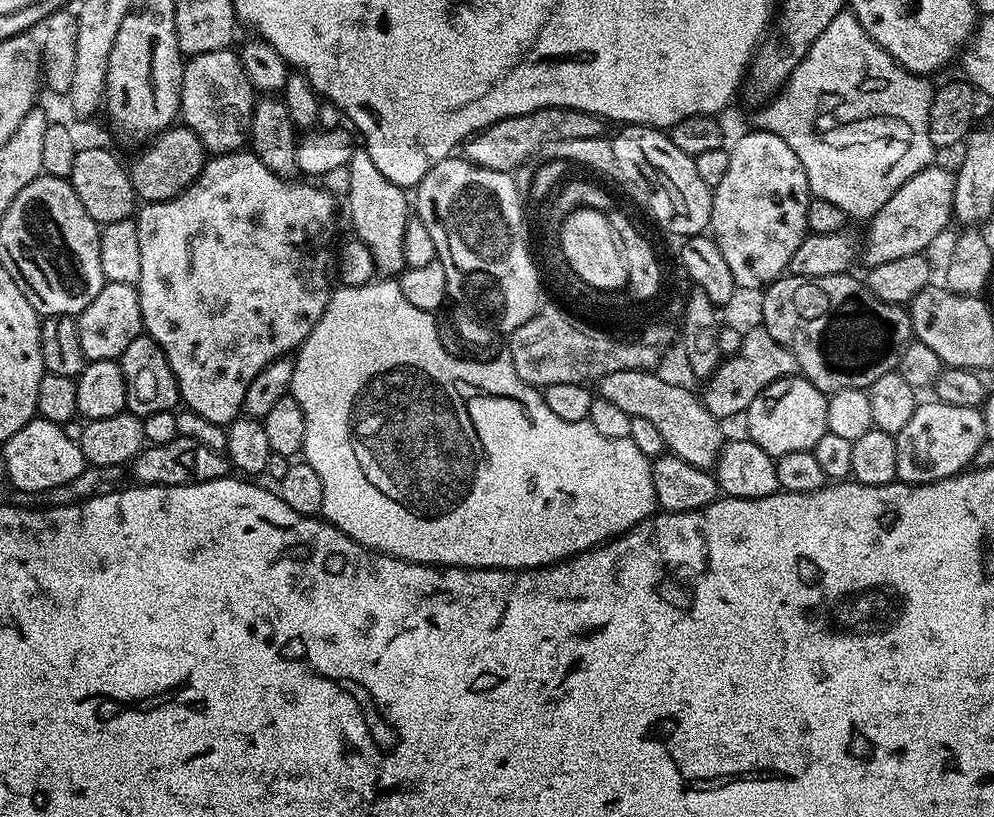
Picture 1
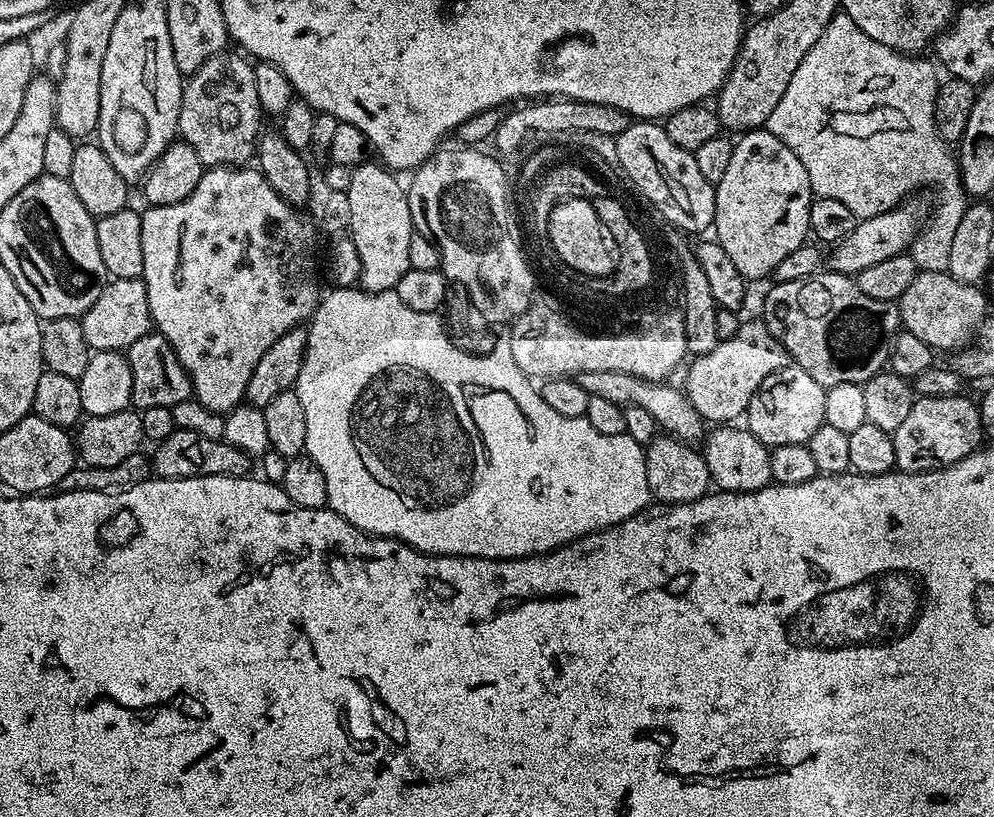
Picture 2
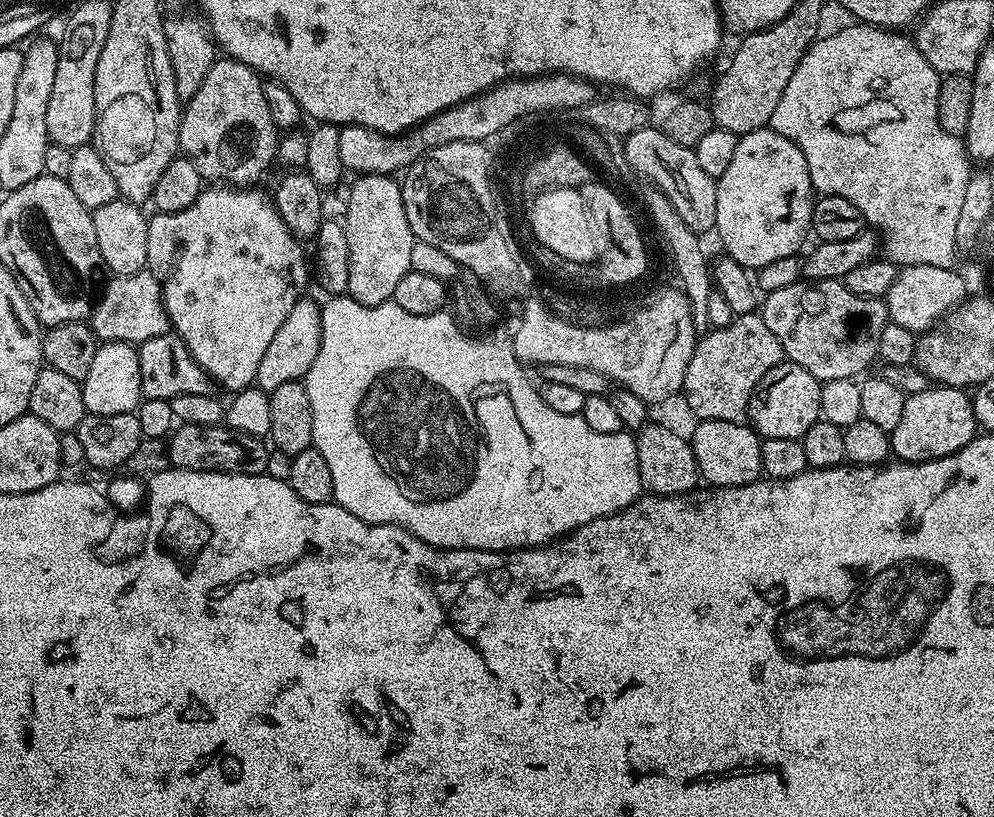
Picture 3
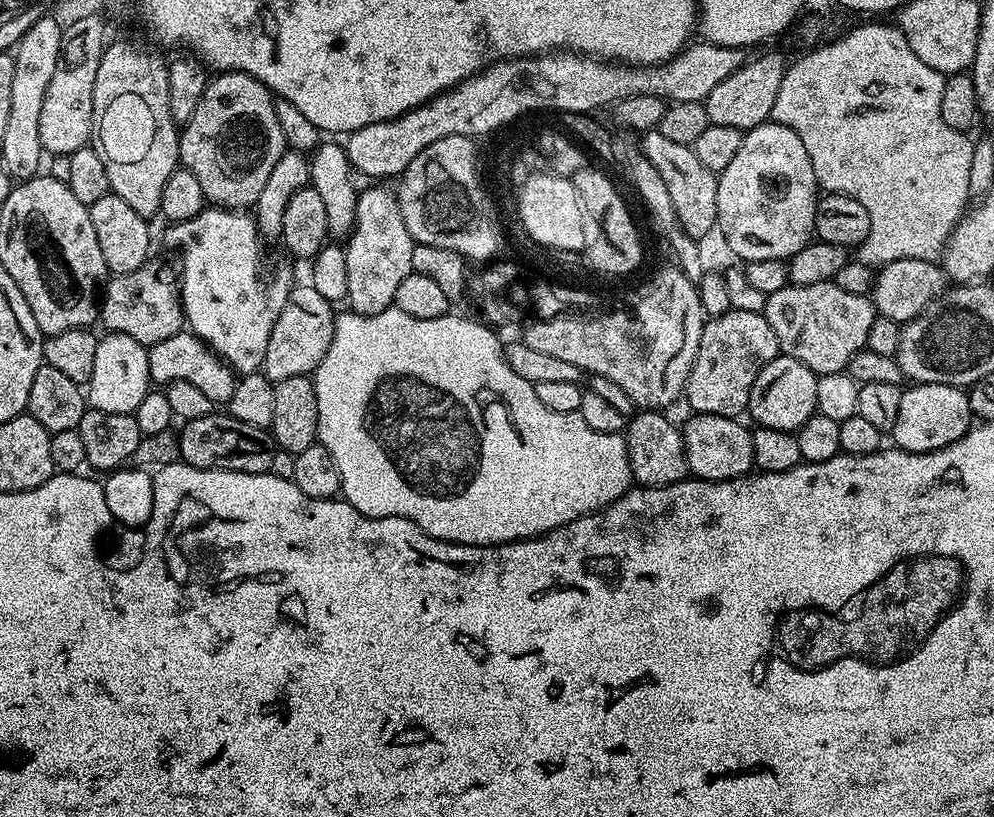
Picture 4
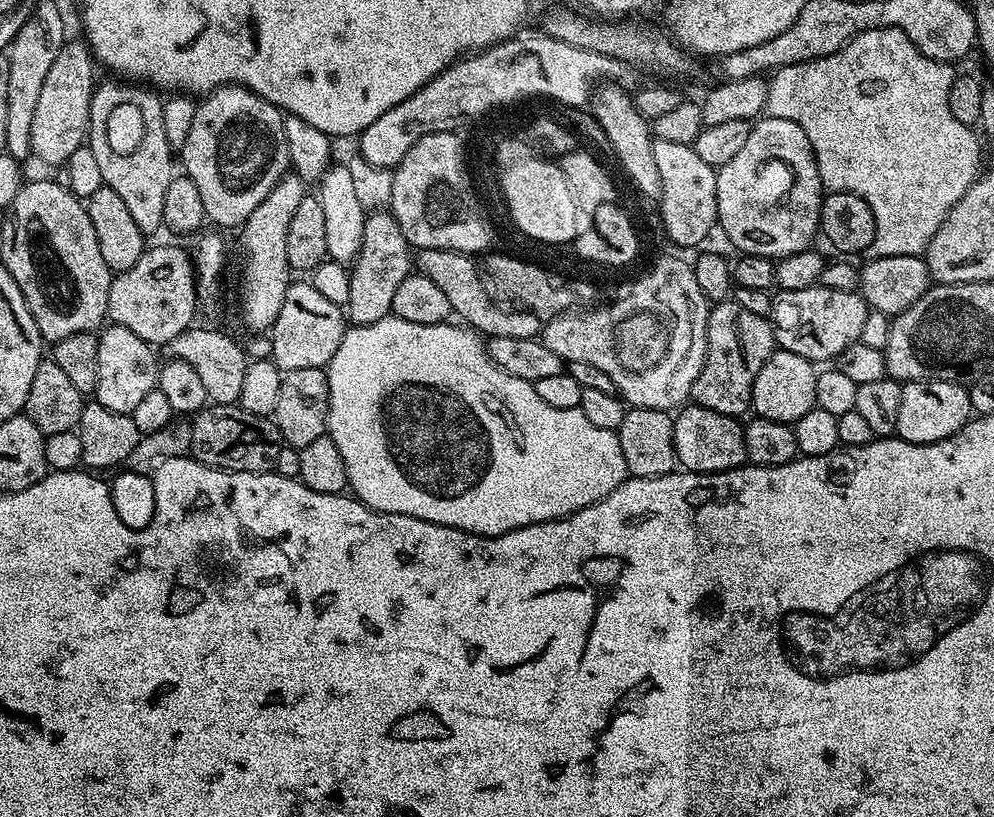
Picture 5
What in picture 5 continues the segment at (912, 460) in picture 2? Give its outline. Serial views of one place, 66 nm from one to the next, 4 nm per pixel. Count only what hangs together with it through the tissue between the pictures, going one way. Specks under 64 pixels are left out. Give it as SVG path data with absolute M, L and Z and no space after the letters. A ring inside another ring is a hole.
M909 380L902 387L902 402L898 405L898 426L895 435L911 444L942 442L973 419L968 389L954 380Z

